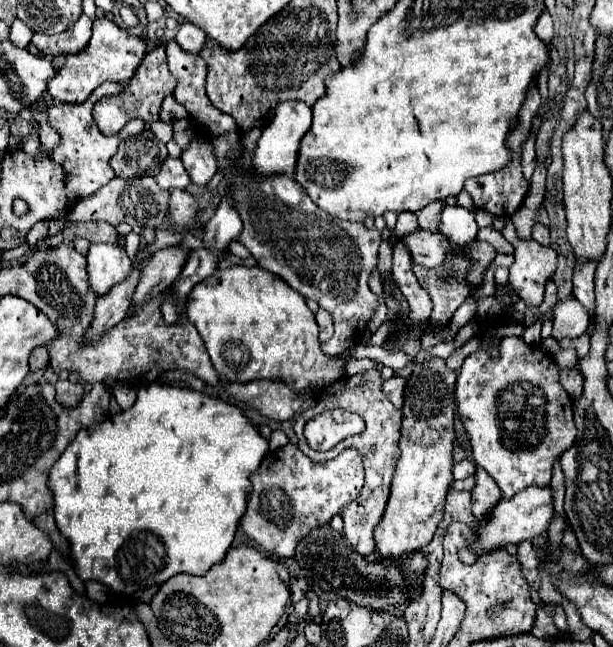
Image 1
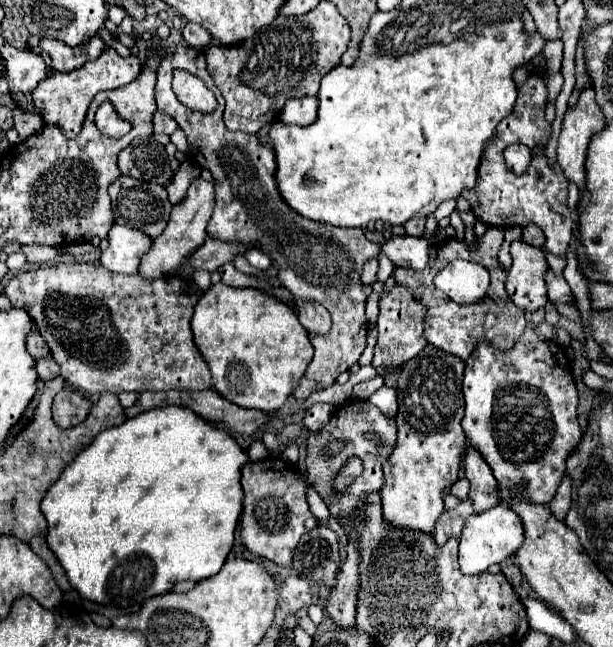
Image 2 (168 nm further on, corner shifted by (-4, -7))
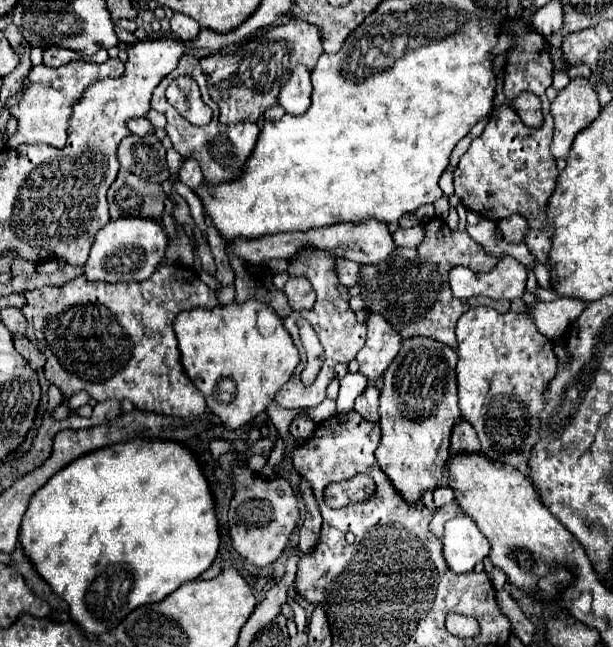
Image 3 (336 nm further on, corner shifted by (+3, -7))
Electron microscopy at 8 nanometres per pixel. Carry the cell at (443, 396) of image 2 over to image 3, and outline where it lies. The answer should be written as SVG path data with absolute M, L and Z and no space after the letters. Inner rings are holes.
M417 336L405 340L399 356L383 374L379 398L381 444L375 456L395 490L411 506L417 506L423 492L437 488L443 480L443 470L449 460L451 430L461 420L455 366L457 352L453 348Z

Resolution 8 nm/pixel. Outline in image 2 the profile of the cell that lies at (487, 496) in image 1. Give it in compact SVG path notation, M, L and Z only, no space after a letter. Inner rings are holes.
M472 446L466 448L464 476L470 480L470 498L476 512L484 512L498 504L498 482L494 480L494 474L490 472L486 460L482 460L482 454L478 454L478 450L474 450Z

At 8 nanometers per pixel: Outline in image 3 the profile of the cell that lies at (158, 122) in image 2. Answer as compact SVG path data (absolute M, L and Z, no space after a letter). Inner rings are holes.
M143 116L143 118L133 118L127 122L127 128L135 134L135 136L147 136L155 132L155 126Z

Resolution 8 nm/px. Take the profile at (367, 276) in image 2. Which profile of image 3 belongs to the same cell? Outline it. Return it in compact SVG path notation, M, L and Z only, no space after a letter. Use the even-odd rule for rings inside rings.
M339 258L337 264L335 264L335 268L337 268L339 282L341 282L343 286L351 288L351 286L355 286L355 284L359 282L359 268L361 268L361 264L351 262L351 260L347 260L347 258Z

